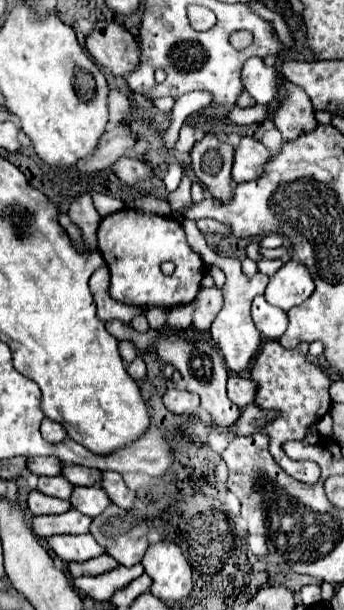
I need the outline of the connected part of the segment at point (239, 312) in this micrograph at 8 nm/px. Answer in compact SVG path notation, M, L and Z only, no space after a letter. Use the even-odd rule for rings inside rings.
M184 218L182 225L191 249L200 255L206 265L217 265L227 277L227 281L221 289L223 291L223 307L221 307L221 311L217 313L217 317L211 325L211 339L219 347L227 369L231 369L235 373L241 373L249 367L249 361L253 359L253 355L259 351L259 345L261 345L261 333L255 329L251 317L251 301L253 301L255 295L263 295L263 291L269 283L269 277L265 277L261 273L257 273L253 279L245 277L243 271L241 271L241 261L236 258L219 257L207 245L204 234L199 231L194 220Z

